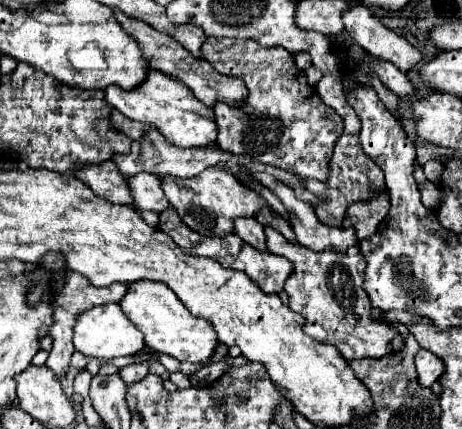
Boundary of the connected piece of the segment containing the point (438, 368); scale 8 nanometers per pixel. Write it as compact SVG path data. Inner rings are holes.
M419 349L419 353L415 355L415 367L421 387L431 387L439 379L439 373L443 373L443 363L427 349Z

